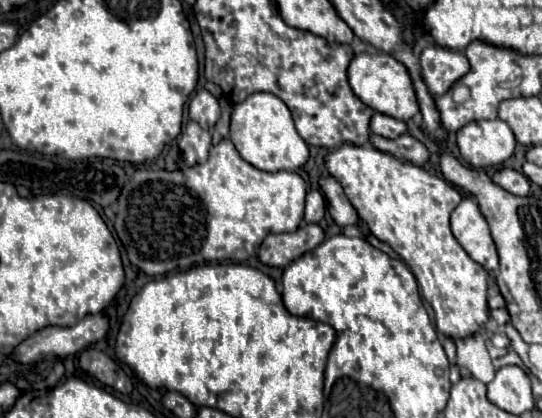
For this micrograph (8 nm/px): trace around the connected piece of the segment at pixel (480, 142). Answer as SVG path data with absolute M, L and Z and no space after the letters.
M472 121L456 133L460 155L474 169L488 169L504 163L516 147L512 129L502 121Z

